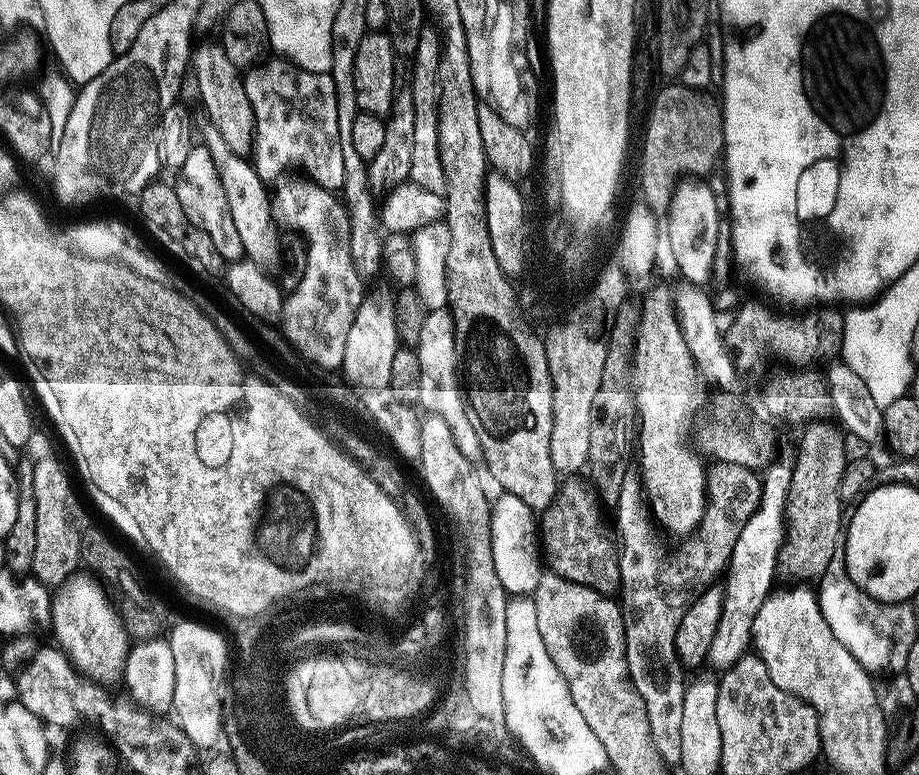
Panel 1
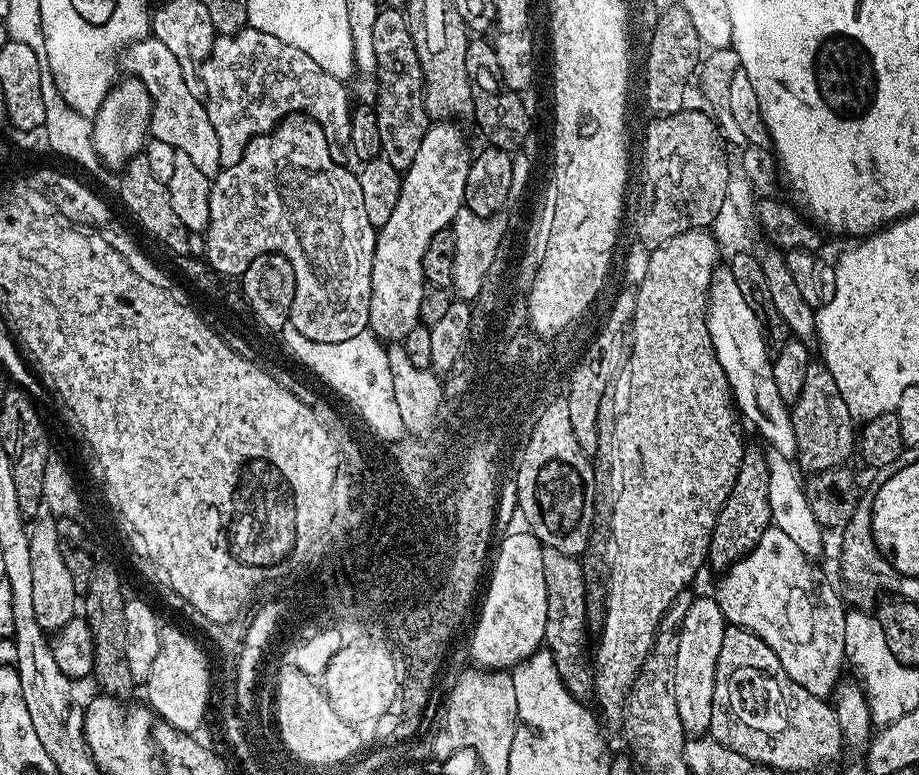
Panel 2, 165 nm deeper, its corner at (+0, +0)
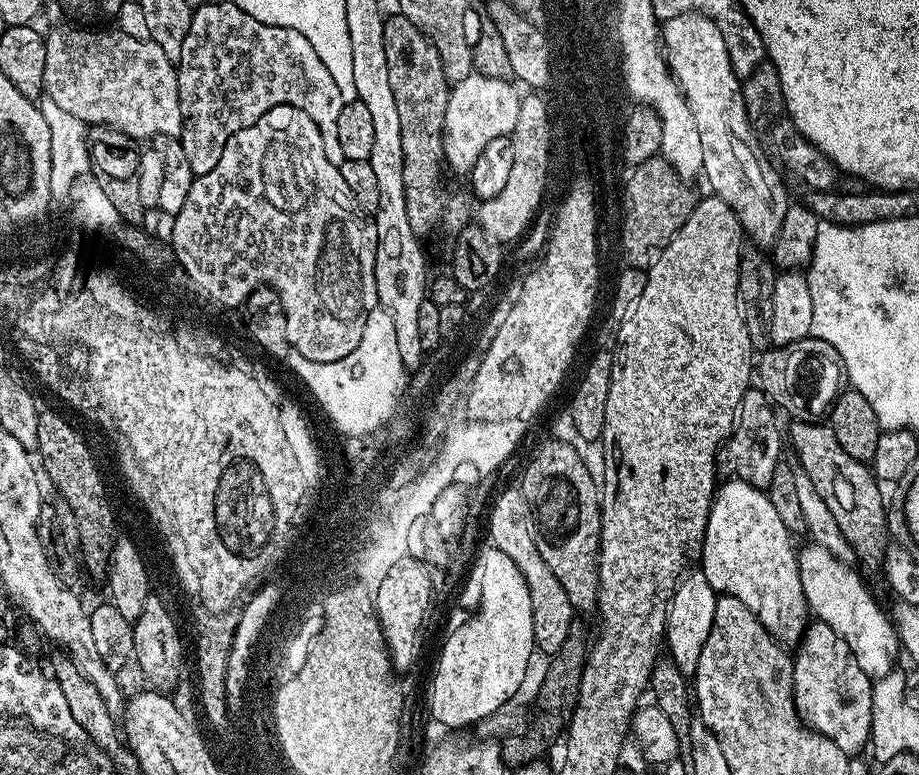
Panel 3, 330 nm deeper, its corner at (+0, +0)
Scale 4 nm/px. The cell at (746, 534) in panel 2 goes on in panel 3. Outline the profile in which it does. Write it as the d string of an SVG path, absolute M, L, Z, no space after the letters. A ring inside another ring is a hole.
M749 386L746 394L742 394L740 410L736 414L736 426L732 435L724 441L718 456L722 468L737 480L745 480L750 486L767 490L774 478L775 468L782 462L780 456L780 436L782 440L782 424L776 421L777 409L774 407L764 389L759 386Z

